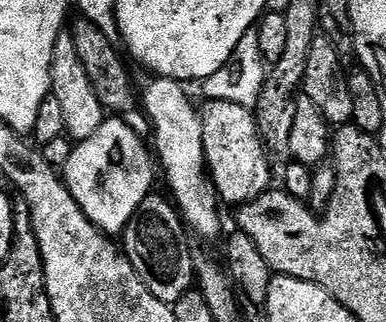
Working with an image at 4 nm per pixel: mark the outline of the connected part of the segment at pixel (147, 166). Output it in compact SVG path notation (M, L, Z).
M107 119L104 121L99 127L99 131L95 131L95 135L91 135L91 139L80 142L74 148L71 159L63 167L63 180L69 189L70 196L73 197L90 223L106 235L124 234L131 215L135 215L139 203L143 203L143 199L150 196L152 189L149 188L153 185L155 165L151 160L150 152L148 155L140 135L125 121L128 120Z

